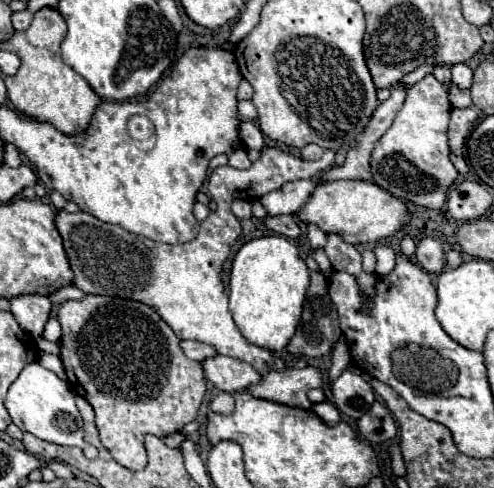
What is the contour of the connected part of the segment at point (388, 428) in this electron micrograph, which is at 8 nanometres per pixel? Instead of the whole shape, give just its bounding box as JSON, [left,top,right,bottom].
[357,401,397,443]

